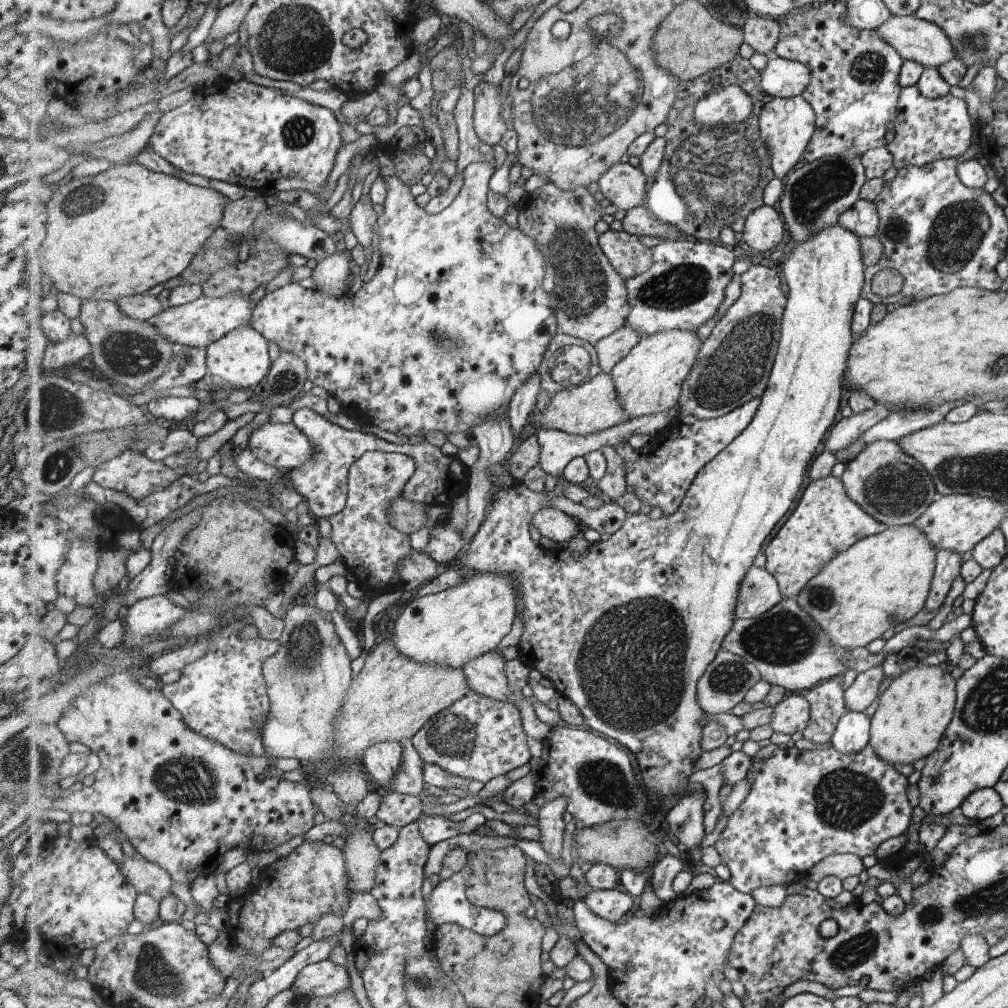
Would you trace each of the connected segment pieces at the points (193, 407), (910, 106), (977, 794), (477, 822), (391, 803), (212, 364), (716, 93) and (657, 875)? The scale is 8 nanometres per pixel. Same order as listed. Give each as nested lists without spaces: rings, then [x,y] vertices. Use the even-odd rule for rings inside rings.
[[[169,396],[167,398],[158,398],[149,402],[147,411],[156,418],[164,418],[174,421],[192,420],[192,414],[201,410],[199,400],[196,397],[176,398]]]
[[[914,85],[904,87],[896,104],[895,136],[884,148],[893,158],[895,169],[905,166],[926,166],[929,162],[962,156],[971,143],[971,116],[964,100],[951,94],[929,100]]]
[[[991,787],[975,790],[961,802],[958,811],[969,820],[983,821],[1000,812],[1003,800]]]
[[[472,813],[459,822],[451,822],[443,816],[429,816],[419,822],[420,830],[429,843],[437,844],[459,834],[474,832],[475,828],[484,824],[486,819],[479,813]]]
[[[392,790],[385,794],[380,800],[380,808],[376,812],[376,817],[385,825],[405,827],[415,823],[421,816],[424,808],[421,808],[422,796],[407,795]]]
[[[250,325],[241,326],[227,334],[224,338],[213,342],[206,348],[206,364],[210,376],[218,377],[225,383],[231,385],[231,388],[253,389],[261,382],[266,381],[267,376],[272,370],[271,356],[269,356],[269,344],[265,336],[260,334]]]
[[[719,83],[697,104],[697,122],[705,126],[741,124],[753,114],[753,98],[737,84]]]
[[[670,853],[663,857],[654,868],[652,886],[656,896],[667,904],[678,896],[673,890],[673,880],[683,870],[683,860]]]

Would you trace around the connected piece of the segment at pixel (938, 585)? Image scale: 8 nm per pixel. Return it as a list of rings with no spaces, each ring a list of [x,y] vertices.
[[[953,550],[936,551],[936,568],[932,586],[924,603],[924,610],[937,610],[951,586],[951,582],[960,574],[961,554]]]

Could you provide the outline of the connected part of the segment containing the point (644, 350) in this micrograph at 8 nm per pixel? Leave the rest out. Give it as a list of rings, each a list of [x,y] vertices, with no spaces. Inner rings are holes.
[[[665,330],[643,338],[630,354],[615,364],[612,376],[616,379],[617,394],[631,419],[649,414],[662,414],[680,404],[684,384],[700,357],[702,346],[693,330]]]

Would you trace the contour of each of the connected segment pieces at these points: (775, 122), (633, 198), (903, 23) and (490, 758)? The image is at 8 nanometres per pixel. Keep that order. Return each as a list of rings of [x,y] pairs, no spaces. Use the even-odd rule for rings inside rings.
[[[802,95],[775,97],[761,112],[759,128],[770,157],[773,158],[773,173],[777,174],[777,179],[785,178],[793,168],[797,168],[797,164],[804,160],[804,155],[808,152],[809,144],[817,131],[816,111]]]
[[[618,163],[601,178],[599,185],[605,202],[612,203],[618,210],[627,213],[639,206],[647,207],[650,186],[640,167]]]
[[[911,15],[889,16],[887,20],[881,22],[874,30],[884,42],[887,42],[901,56],[902,60],[919,62],[923,69],[937,69],[939,66],[945,65],[945,62],[949,62],[956,54],[952,43],[948,40],[948,36],[935,23],[913,18]]]
[[[472,692],[427,722],[412,744],[426,764],[441,766],[453,775],[483,784],[532,760],[517,706]]]

